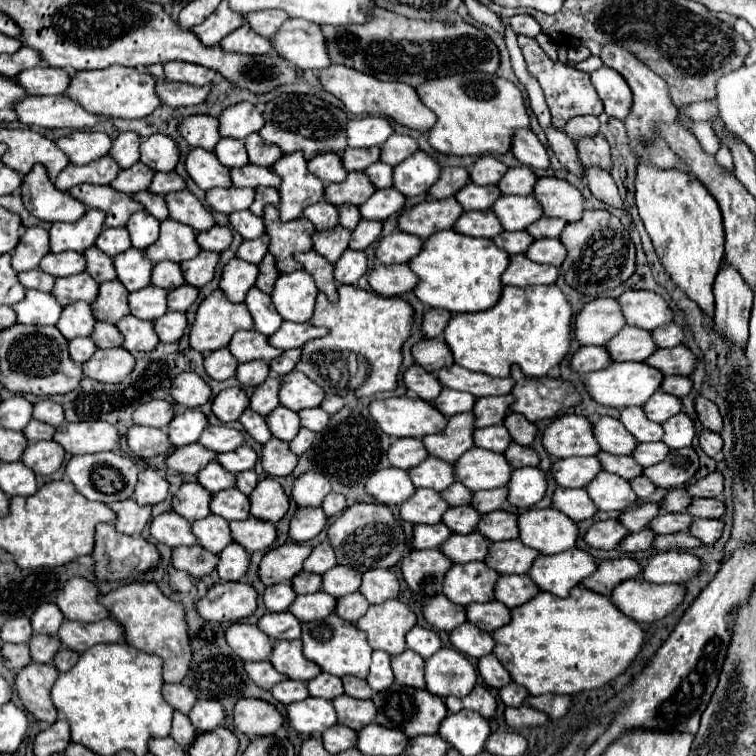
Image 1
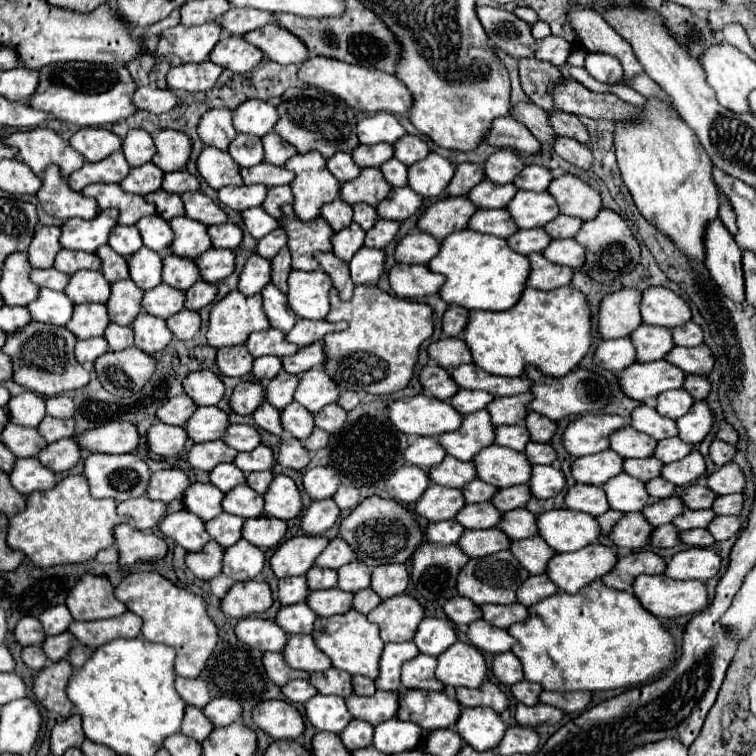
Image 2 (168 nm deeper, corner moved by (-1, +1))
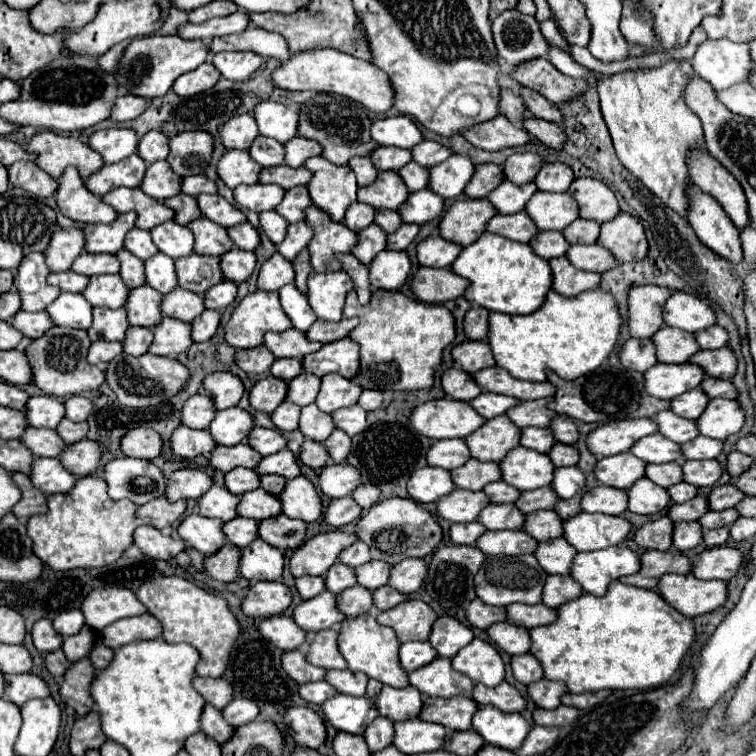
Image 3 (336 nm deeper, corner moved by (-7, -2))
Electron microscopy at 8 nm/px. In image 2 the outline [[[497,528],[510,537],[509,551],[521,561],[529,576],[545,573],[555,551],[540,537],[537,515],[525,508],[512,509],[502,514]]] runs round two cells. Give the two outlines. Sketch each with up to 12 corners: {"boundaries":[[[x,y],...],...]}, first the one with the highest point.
{"boundaries":[[[525,508],[502,514],[497,528],[514,541],[539,535],[537,515]],[[539,535],[511,540],[509,551],[529,571],[545,573],[555,554]]]}

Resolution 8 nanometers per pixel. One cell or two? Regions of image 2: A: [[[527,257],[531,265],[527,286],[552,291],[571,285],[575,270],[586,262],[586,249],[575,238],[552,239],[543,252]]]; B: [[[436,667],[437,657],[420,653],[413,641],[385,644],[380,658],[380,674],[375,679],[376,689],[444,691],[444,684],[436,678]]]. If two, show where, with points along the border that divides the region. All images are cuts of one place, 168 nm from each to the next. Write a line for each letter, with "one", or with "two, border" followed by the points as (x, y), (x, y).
A: two, border (543, 252), (549, 260), (557, 264), (564, 264), (574, 270)
B: two, border (419, 653), (401, 668), (401, 687)

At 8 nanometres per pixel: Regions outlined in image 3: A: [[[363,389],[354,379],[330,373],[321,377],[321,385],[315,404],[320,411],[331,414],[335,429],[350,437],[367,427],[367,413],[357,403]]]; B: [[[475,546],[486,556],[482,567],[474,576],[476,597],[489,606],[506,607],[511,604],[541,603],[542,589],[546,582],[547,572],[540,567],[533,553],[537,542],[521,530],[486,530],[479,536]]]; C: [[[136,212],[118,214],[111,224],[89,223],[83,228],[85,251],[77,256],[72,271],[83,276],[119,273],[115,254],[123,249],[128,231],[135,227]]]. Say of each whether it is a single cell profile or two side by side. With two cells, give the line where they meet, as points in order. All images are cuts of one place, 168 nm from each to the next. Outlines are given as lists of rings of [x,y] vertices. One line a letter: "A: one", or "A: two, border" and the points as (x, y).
A: two, border (357, 403), (340, 407), (330, 413)
B: two, border (532, 554), (522, 553), (486, 557)
C: two, border (84, 251), (112, 253), (114, 255)

